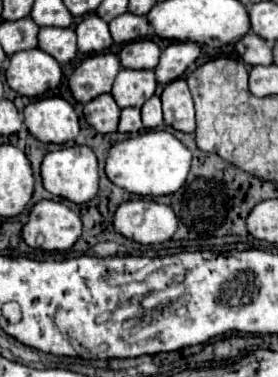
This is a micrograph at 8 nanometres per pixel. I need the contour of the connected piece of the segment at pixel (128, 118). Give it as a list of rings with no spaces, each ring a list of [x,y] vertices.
[[[136,107],[122,109],[118,131],[120,133],[140,133],[140,131],[144,131],[142,121],[140,121],[140,109],[136,109]]]

